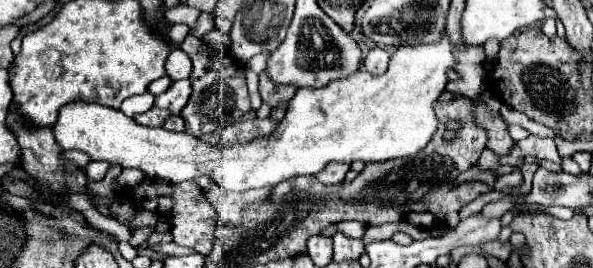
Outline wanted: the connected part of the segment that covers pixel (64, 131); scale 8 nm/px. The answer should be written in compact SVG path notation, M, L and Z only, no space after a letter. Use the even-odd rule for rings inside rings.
M447 35L433 45L405 45L395 51L389 61L389 69L383 75L369 75L359 71L349 79L333 81L323 89L299 89L289 101L285 117L279 121L271 135L253 139L249 143L235 143L229 147L213 147L193 135L167 131L163 127L139 127L131 117L117 109L103 107L99 103L69 103L61 109L57 123L53 125L55 139L61 149L85 151L95 161L107 161L121 165L123 169L139 169L151 179L163 179L171 183L183 183L207 175L213 183L229 191L249 191L259 187L277 185L299 175L317 175L327 163L353 163L353 161L387 161L395 157L417 155L437 131L437 117L433 103L447 85L445 71L453 67L453 45Z

